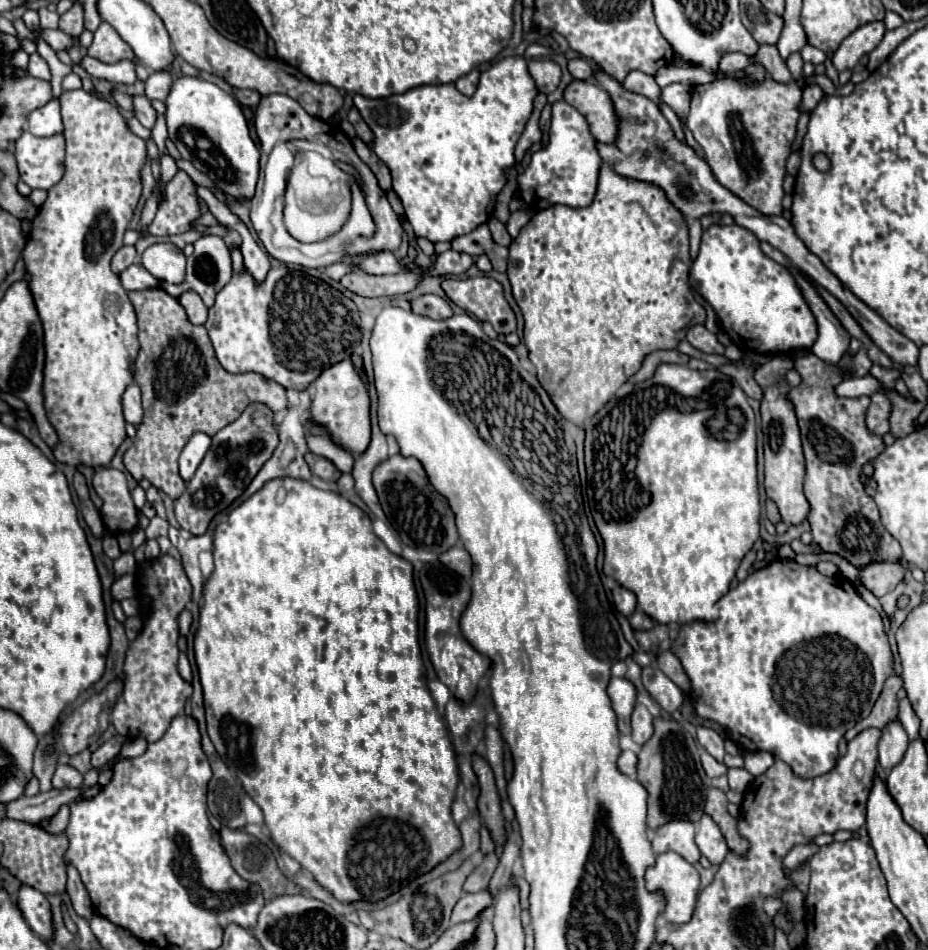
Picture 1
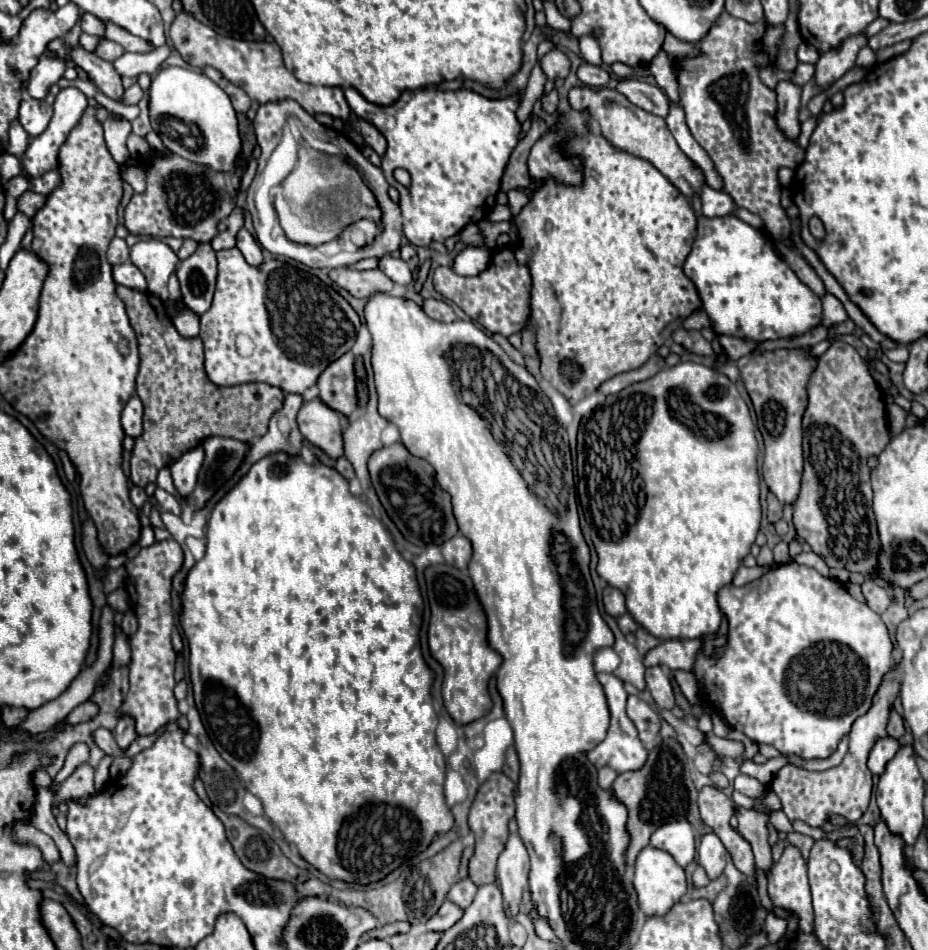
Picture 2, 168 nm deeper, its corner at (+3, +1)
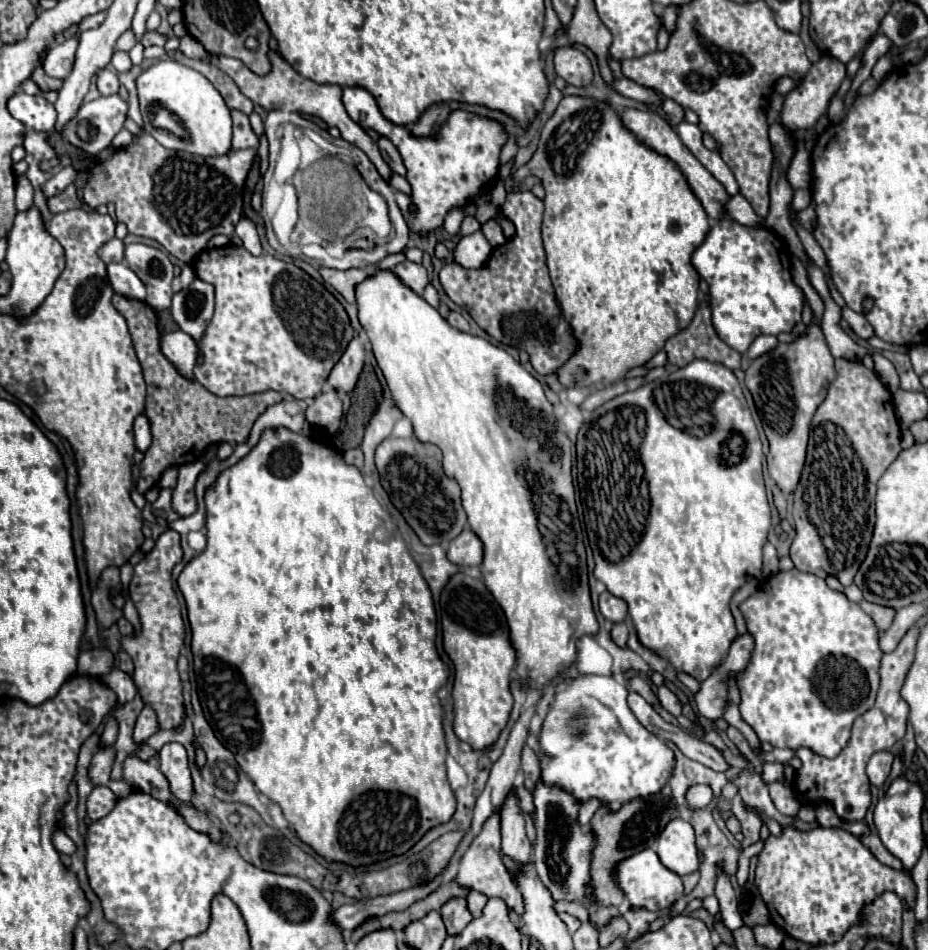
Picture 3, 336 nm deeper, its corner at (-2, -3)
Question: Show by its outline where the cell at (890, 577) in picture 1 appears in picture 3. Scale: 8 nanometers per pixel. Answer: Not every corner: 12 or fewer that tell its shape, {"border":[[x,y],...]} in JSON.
{"border":[[873,602],[859,606],[873,618],[879,630],[887,630],[895,618],[893,608]]}

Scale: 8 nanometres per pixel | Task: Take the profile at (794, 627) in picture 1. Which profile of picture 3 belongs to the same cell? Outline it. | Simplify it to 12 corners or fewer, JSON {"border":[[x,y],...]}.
{"border":[[797,568],[739,610],[759,742],[833,758],[873,708],[873,618]]}

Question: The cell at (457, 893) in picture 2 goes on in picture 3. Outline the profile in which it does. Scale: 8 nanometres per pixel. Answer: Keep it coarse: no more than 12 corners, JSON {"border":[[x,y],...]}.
{"border":[[451,898],[443,904],[441,916],[447,934],[459,934],[471,912],[465,898]]}

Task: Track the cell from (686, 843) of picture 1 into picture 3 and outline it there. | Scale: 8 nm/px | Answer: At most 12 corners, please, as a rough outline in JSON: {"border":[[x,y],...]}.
{"border":[[675,818],[657,842],[659,860],[679,876],[699,866],[693,826]]}

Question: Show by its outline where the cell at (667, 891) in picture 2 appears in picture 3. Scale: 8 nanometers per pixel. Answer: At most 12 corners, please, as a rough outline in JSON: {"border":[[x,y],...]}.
{"border":[[645,848],[615,868],[633,908],[669,910],[681,876]]}

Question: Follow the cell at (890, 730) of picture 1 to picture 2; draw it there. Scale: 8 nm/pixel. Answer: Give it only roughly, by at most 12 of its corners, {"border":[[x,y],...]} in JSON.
{"border":[[882,738],[868,756],[868,768],[880,776],[900,748],[896,738]]}

